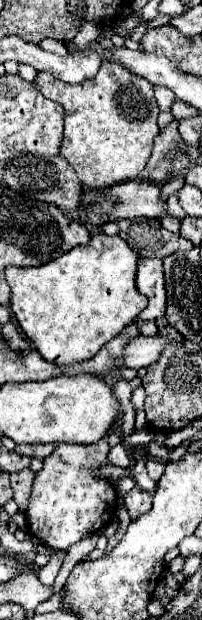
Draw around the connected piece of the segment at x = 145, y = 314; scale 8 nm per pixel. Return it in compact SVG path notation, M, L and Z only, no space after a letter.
M141 258L137 262L137 290L143 294L149 304L137 316L141 320L157 320L165 316L165 280L163 280L163 262L161 258Z

